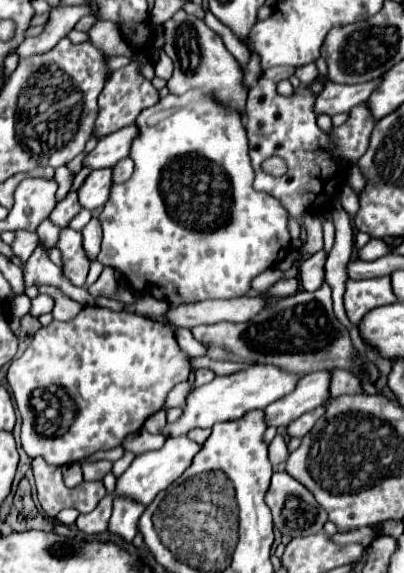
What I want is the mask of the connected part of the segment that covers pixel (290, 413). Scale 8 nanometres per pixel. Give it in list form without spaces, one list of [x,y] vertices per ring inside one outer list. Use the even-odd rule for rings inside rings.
[[[315,371],[309,375],[303,375],[297,381],[297,387],[281,397],[279,401],[273,401],[271,405],[267,405],[263,409],[265,413],[265,423],[267,427],[287,427],[287,423],[319,405],[323,405],[323,401],[329,397],[327,393],[327,381],[329,381],[329,373],[323,371]]]

